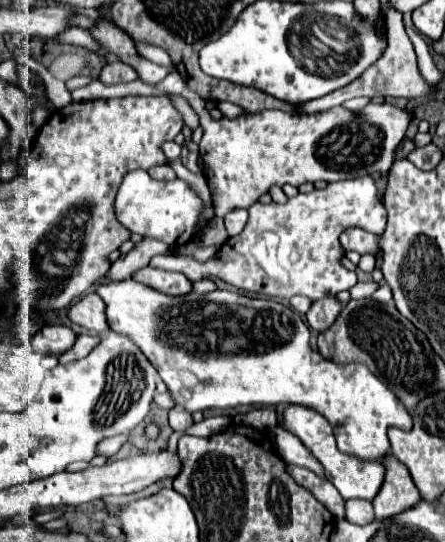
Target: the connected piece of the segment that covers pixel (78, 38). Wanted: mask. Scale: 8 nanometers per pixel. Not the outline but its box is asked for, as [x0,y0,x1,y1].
[58,26,108,54]

